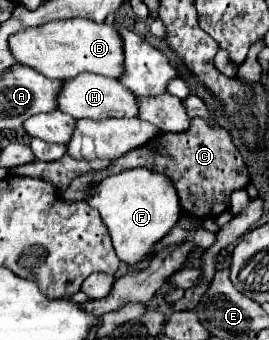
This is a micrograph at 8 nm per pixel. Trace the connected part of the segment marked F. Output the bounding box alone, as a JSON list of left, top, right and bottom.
[87,167,183,265]

